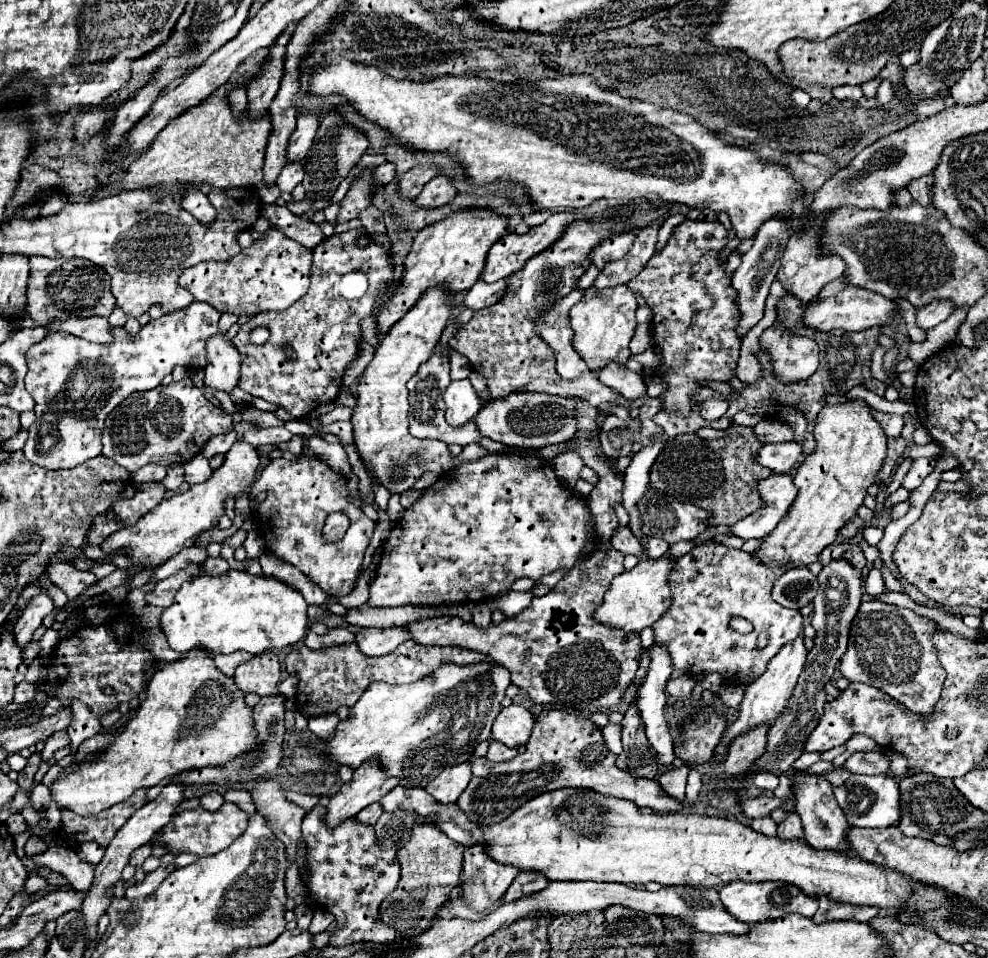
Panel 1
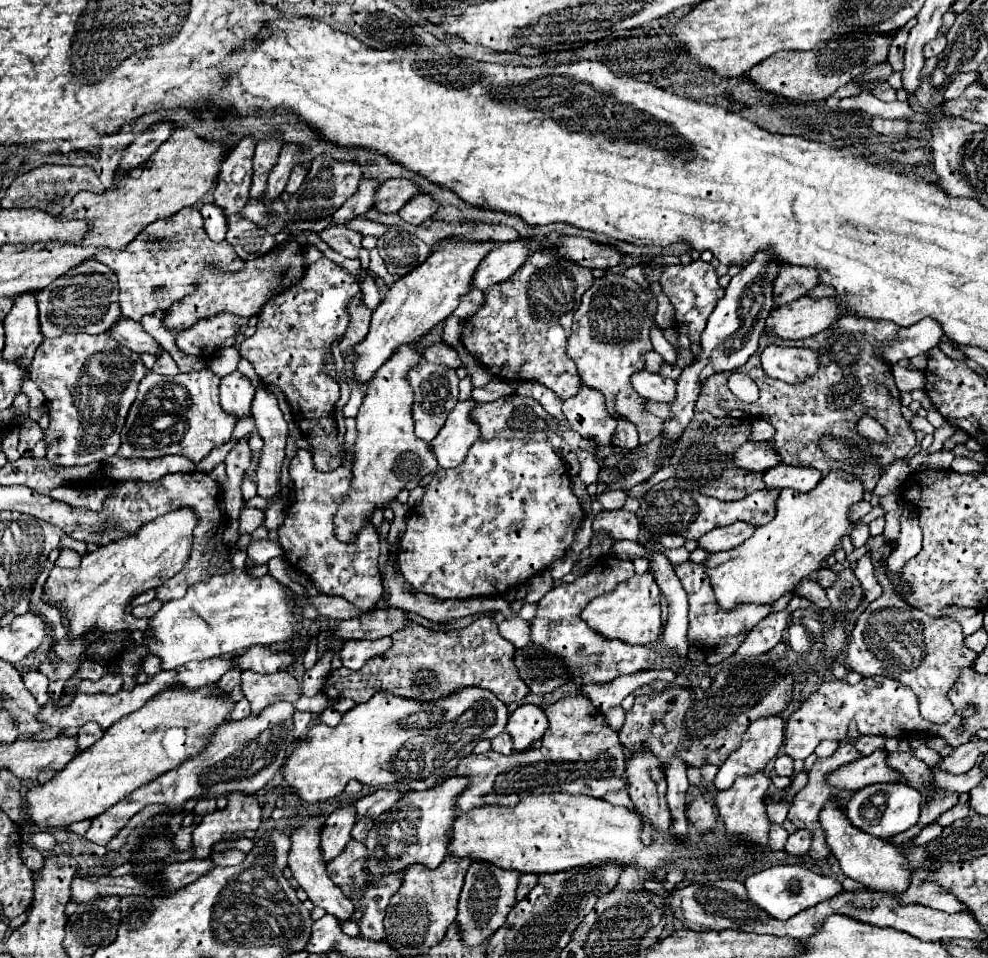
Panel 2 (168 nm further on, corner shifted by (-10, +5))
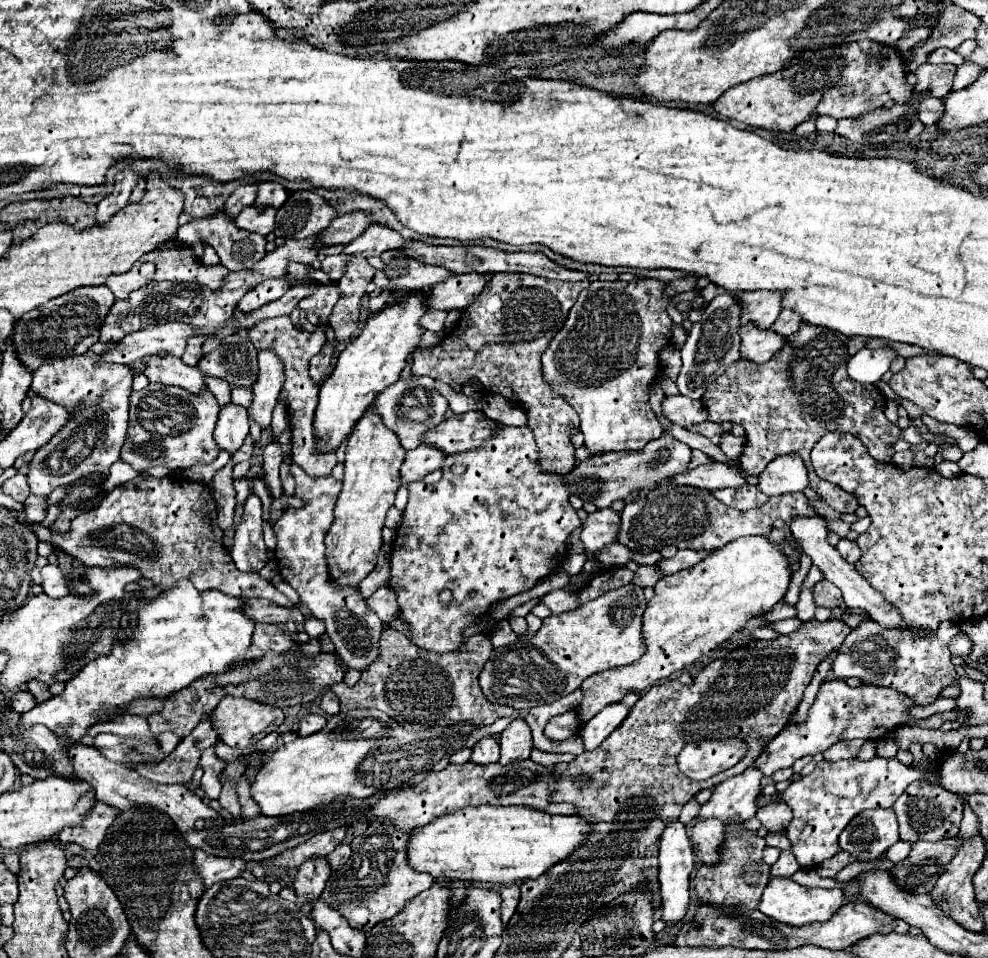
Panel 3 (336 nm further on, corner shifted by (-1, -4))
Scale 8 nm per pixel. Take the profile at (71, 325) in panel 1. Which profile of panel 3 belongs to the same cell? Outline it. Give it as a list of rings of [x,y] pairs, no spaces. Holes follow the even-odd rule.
[[[166,354],[166,356],[144,356],[144,370],[150,382],[174,384],[182,386],[184,390],[196,394],[202,390],[202,374],[196,366],[186,366],[180,358]]]

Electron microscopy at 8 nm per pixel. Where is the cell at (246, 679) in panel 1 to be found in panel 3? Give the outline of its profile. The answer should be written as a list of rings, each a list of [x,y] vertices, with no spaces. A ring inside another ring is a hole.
[[[224,696],[212,712],[212,722],[218,732],[218,738],[232,748],[246,748],[250,740],[256,740],[272,730],[276,730],[284,722],[284,712],[276,706],[268,706],[256,700],[248,700],[244,696]]]

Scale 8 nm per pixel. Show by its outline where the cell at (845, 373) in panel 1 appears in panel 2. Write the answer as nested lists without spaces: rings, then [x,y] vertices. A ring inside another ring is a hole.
[[[869,321],[869,325],[843,325],[843,323],[837,323],[835,327],[829,327],[817,335],[811,335],[807,339],[803,340],[786,340],[773,335],[761,335],[759,339],[759,349],[757,351],[763,351],[765,347],[769,347],[769,344],[777,344],[788,347],[804,347],[807,349],[813,349],[819,353],[819,369],[815,375],[811,375],[807,381],[803,383],[783,383],[783,381],[777,381],[777,379],[771,379],[765,375],[765,371],[761,369],[761,359],[759,355],[753,355],[743,367],[739,367],[737,371],[739,373],[745,373],[749,375],[757,387],[759,387],[759,399],[755,403],[743,403],[739,401],[727,387],[727,379],[731,373],[719,373],[719,375],[713,375],[713,379],[707,379],[707,383],[703,385],[701,389],[701,395],[695,403],[695,411],[709,411],[713,415],[723,415],[723,409],[731,411],[731,409],[741,409],[753,417],[759,417],[759,419],[765,419],[767,423],[771,423],[775,427],[775,435],[773,439],[769,439],[769,445],[777,451],[777,455],[781,457],[781,461],[785,463],[795,463],[795,465],[809,465],[809,467],[817,467],[821,471],[821,475],[825,477],[829,471],[833,471],[837,465],[837,461],[829,459],[821,449],[819,449],[819,437],[821,435],[835,435],[835,437],[847,437],[849,441],[857,443],[857,445],[865,445],[867,451],[871,451],[873,455],[879,455],[877,461],[871,461],[871,467],[867,467],[867,471],[861,471],[859,467],[853,467],[853,475],[857,475],[861,481],[863,481],[863,487],[865,491],[871,491],[881,473],[895,461],[895,459],[905,459],[909,455],[909,451],[915,447],[915,433],[909,429],[909,423],[903,419],[899,407],[901,407],[901,399],[899,399],[899,389],[895,387],[895,381],[893,381],[893,373],[891,373],[891,365],[887,365],[885,361],[873,357],[873,351],[877,347],[881,347],[885,341],[891,341],[895,335],[897,335],[899,327],[895,323],[889,323],[889,321]],[[863,415],[869,415],[873,417],[875,421],[879,421],[885,431],[887,431],[887,439],[883,443],[873,443],[873,441],[867,441],[863,439],[859,433],[857,433],[857,423]]]

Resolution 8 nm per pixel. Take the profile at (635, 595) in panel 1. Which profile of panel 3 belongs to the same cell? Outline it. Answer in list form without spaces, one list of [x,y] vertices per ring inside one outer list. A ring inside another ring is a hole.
[[[628,584],[586,602],[576,610],[544,618],[542,628],[530,642],[518,640],[510,646],[492,650],[492,656],[484,666],[484,674],[480,674],[484,696],[516,710],[530,710],[532,706],[552,704],[574,692],[596,672],[636,662],[646,652],[642,632],[644,610],[644,590],[636,584]],[[542,654],[550,662],[546,662]]]

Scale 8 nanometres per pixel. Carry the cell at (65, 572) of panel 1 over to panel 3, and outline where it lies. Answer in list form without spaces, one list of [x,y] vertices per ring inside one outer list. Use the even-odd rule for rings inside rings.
[[[48,564],[42,568],[42,588],[52,598],[60,598],[68,594],[70,582],[58,564]]]

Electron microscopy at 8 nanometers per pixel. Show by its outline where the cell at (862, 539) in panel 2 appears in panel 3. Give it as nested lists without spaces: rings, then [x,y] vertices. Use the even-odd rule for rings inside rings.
[[[840,538],[836,550],[840,552],[840,556],[842,556],[846,562],[852,562],[852,564],[854,564],[854,562],[860,558],[860,548],[858,548],[858,544],[852,542],[852,540]]]

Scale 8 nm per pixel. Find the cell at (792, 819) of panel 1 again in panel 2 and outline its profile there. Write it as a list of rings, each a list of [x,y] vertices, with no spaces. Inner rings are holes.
[[[799,829],[793,835],[789,835],[787,845],[785,845],[785,853],[791,857],[805,857],[809,847],[811,847],[811,833],[805,829]]]

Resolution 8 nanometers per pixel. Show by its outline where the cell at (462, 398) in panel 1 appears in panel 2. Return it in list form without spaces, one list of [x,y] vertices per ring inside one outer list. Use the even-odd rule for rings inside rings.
[[[471,399],[459,401],[455,409],[449,413],[445,427],[437,433],[437,437],[429,443],[429,449],[439,461],[441,469],[453,469],[463,463],[469,447],[477,441],[479,431],[477,423],[471,419],[471,411],[477,403]]]

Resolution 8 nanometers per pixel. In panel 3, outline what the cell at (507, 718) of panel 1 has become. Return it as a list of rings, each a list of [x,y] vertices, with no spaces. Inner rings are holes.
[[[514,718],[510,726],[500,734],[500,764],[510,764],[514,760],[530,758],[532,734],[530,726],[522,718]]]

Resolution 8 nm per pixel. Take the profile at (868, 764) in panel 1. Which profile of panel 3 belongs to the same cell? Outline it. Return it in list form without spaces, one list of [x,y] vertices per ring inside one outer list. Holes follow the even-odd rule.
[[[914,782],[910,784],[904,794],[894,802],[894,812],[900,824],[900,838],[908,842],[918,840],[940,840],[944,836],[956,836],[960,830],[962,820],[962,802],[952,798],[948,790],[932,782]]]

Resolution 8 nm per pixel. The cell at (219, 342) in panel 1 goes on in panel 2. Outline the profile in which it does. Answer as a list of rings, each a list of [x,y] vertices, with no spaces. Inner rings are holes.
[[[231,373],[221,379],[221,407],[235,415],[237,419],[251,415],[251,401],[255,395],[255,387],[241,373]]]

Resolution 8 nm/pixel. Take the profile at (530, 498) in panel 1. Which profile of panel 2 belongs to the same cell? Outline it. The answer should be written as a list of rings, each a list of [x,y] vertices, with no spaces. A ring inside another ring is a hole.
[[[535,433],[535,435],[525,437],[525,439],[489,439],[489,441],[479,439],[477,443],[473,443],[473,447],[469,449],[465,461],[459,467],[455,467],[455,469],[437,469],[435,475],[431,477],[431,481],[427,483],[421,503],[417,507],[413,507],[411,513],[409,513],[407,529],[405,529],[405,533],[399,541],[397,565],[399,565],[399,571],[405,577],[405,581],[415,591],[433,595],[437,599],[471,599],[471,597],[503,595],[509,587],[523,585],[527,579],[531,579],[539,571],[549,569],[557,559],[563,559],[565,551],[569,551],[569,547],[575,541],[575,531],[579,529],[581,521],[583,521],[581,503],[573,495],[573,491],[569,489],[567,467],[565,467],[561,455],[555,453],[555,449],[551,447],[547,433]]]

